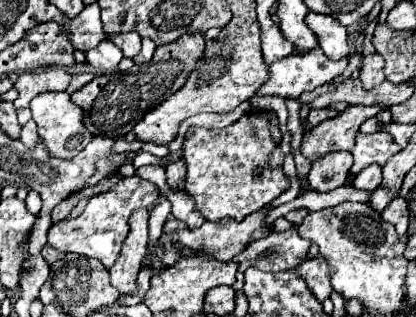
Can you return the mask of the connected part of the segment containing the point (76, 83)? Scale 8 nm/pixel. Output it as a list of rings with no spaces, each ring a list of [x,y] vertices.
[[[85,73],[79,75],[73,75],[66,92],[72,95],[77,90],[81,89],[85,84],[92,81],[94,78],[98,77],[99,74]]]

